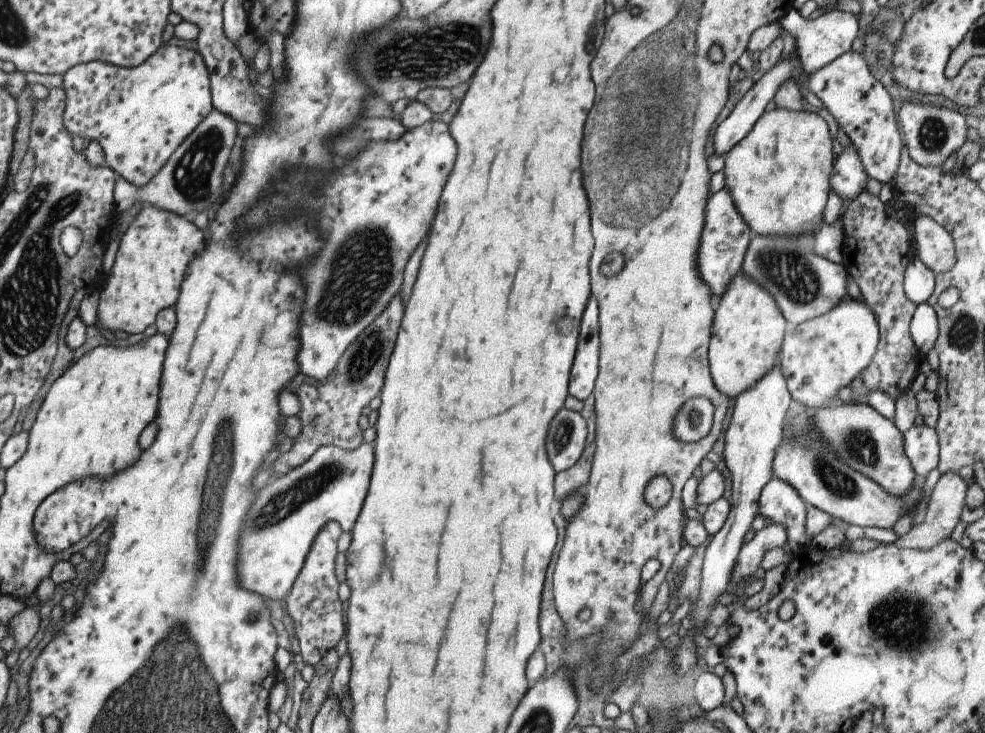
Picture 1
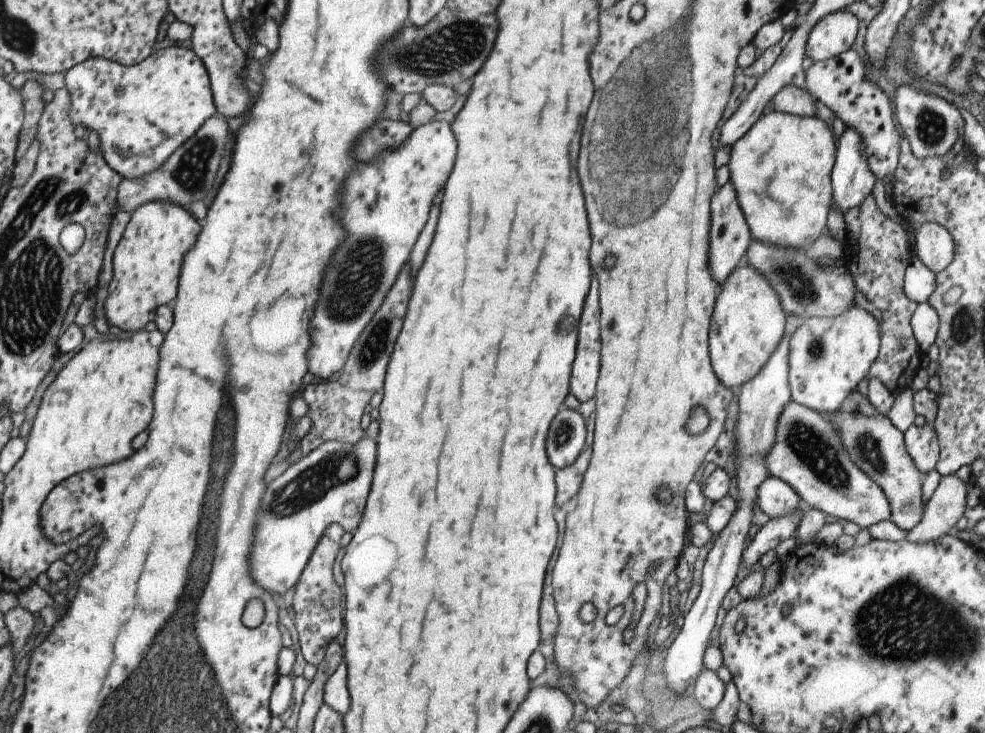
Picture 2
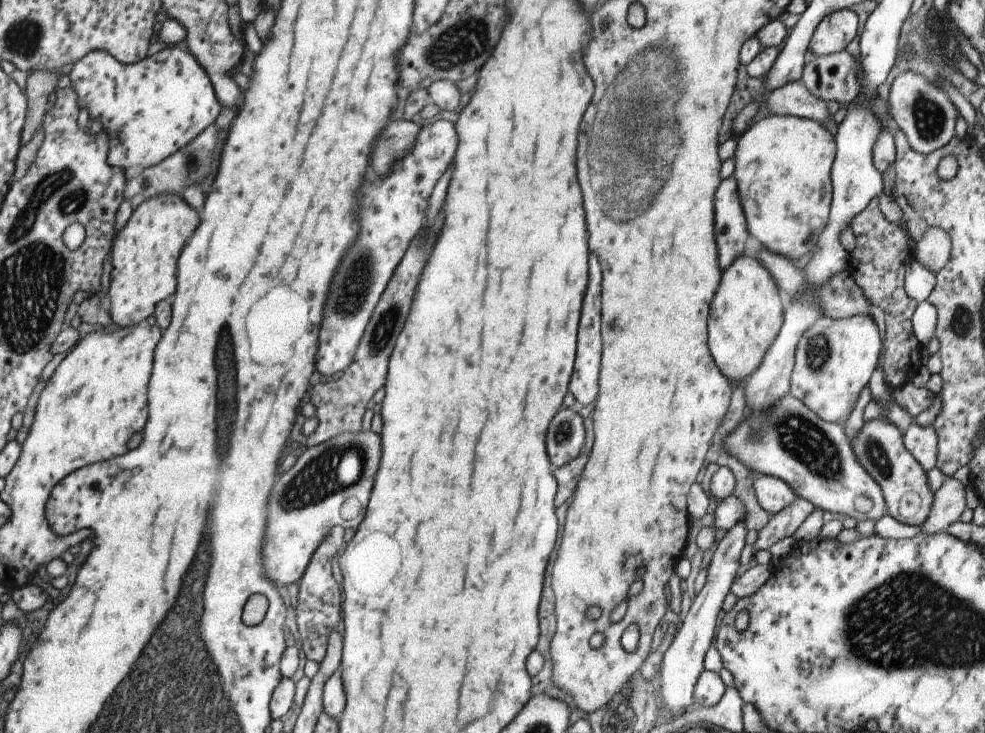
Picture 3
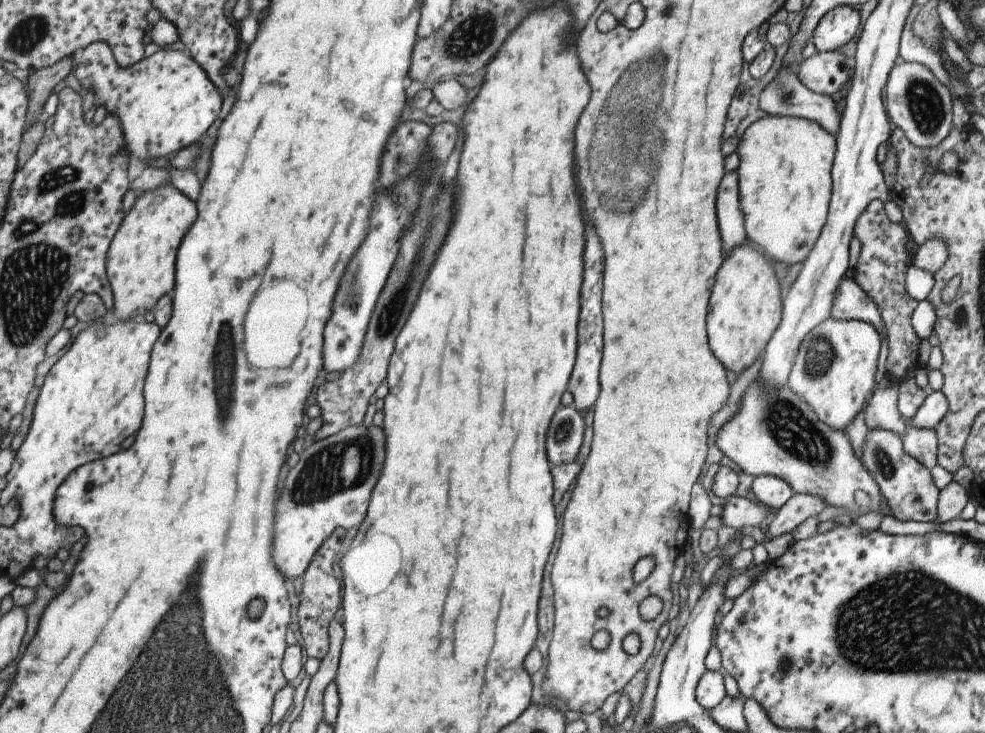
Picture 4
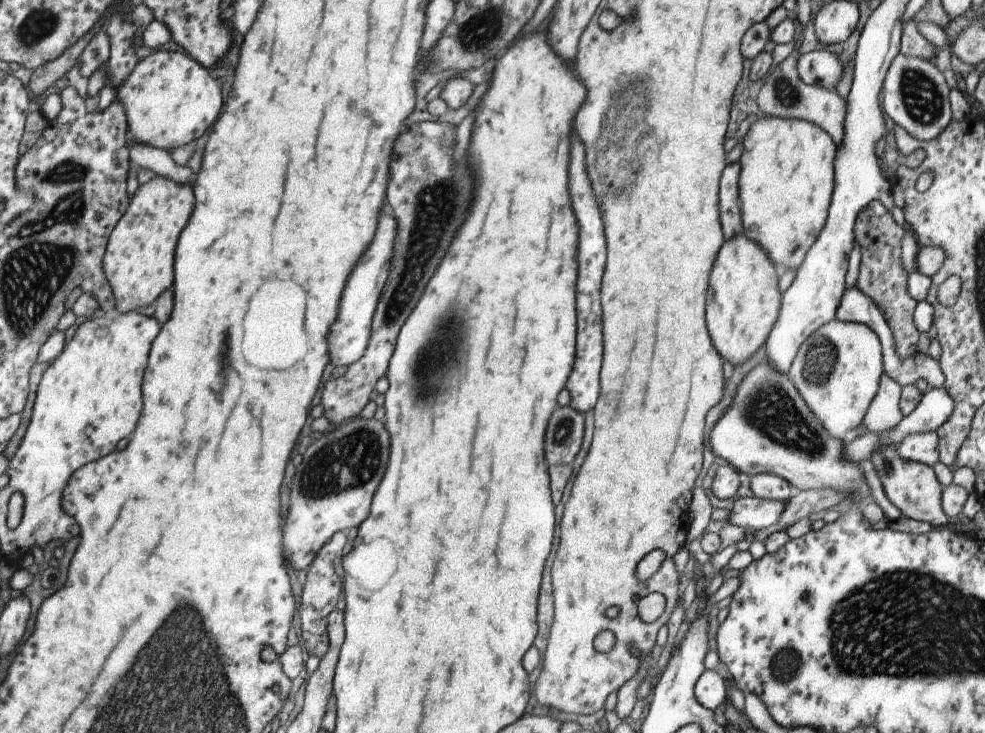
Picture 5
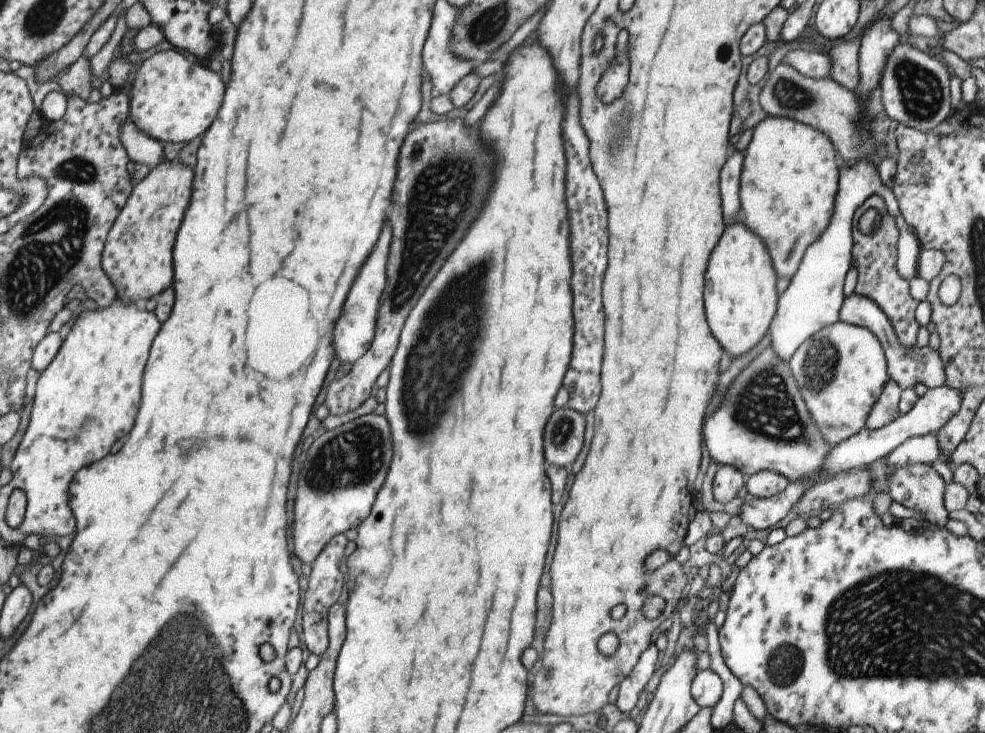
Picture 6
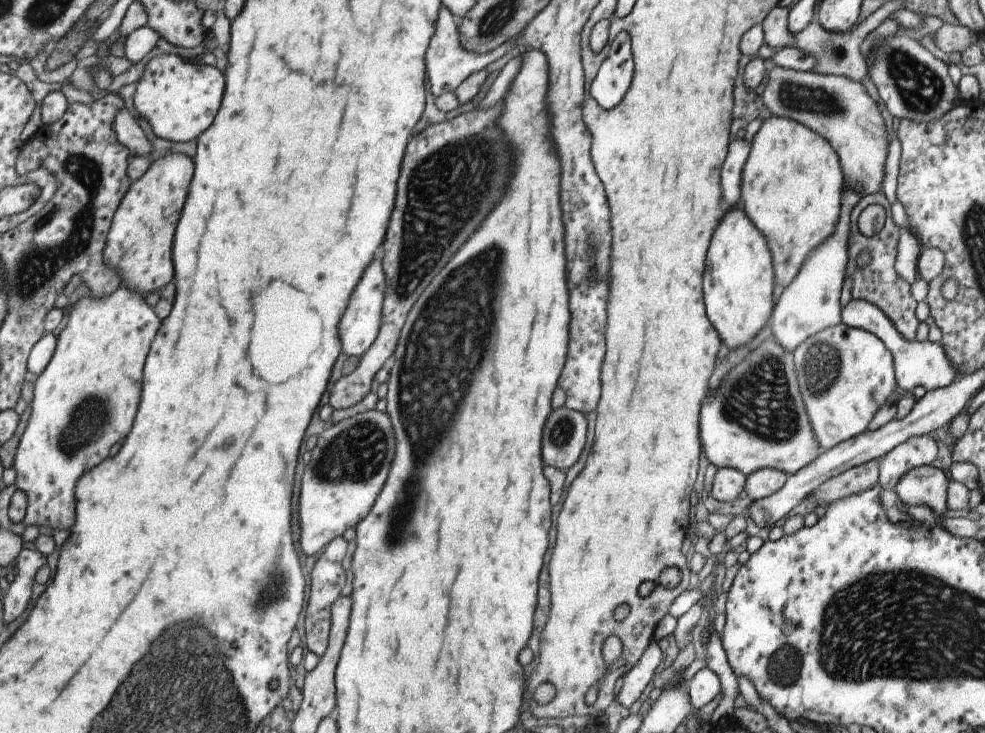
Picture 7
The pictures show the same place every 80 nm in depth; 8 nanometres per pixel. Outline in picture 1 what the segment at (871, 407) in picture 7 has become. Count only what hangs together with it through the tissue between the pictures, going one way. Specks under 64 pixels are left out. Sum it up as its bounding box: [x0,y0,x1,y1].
[778,297,878,410]

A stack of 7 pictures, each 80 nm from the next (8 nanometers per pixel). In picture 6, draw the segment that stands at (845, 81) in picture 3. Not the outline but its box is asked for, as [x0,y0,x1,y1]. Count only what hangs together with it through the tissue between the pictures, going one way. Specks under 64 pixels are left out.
[781,49,830,79]

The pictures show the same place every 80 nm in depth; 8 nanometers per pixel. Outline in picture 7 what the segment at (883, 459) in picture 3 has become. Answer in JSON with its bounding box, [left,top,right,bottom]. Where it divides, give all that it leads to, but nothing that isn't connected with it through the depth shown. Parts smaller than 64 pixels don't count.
[892,465,947,517]

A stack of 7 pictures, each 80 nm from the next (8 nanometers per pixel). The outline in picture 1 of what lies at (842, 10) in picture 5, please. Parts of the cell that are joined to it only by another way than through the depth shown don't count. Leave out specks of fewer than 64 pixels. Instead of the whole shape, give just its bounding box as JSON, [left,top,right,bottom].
[777,8,860,76]

